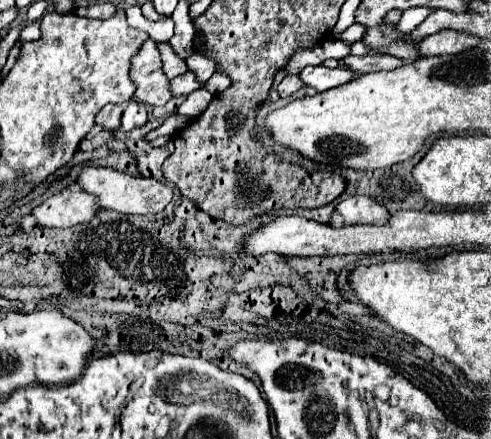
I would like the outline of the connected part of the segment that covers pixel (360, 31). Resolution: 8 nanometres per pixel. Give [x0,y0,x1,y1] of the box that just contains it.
[339,23,365,41]

